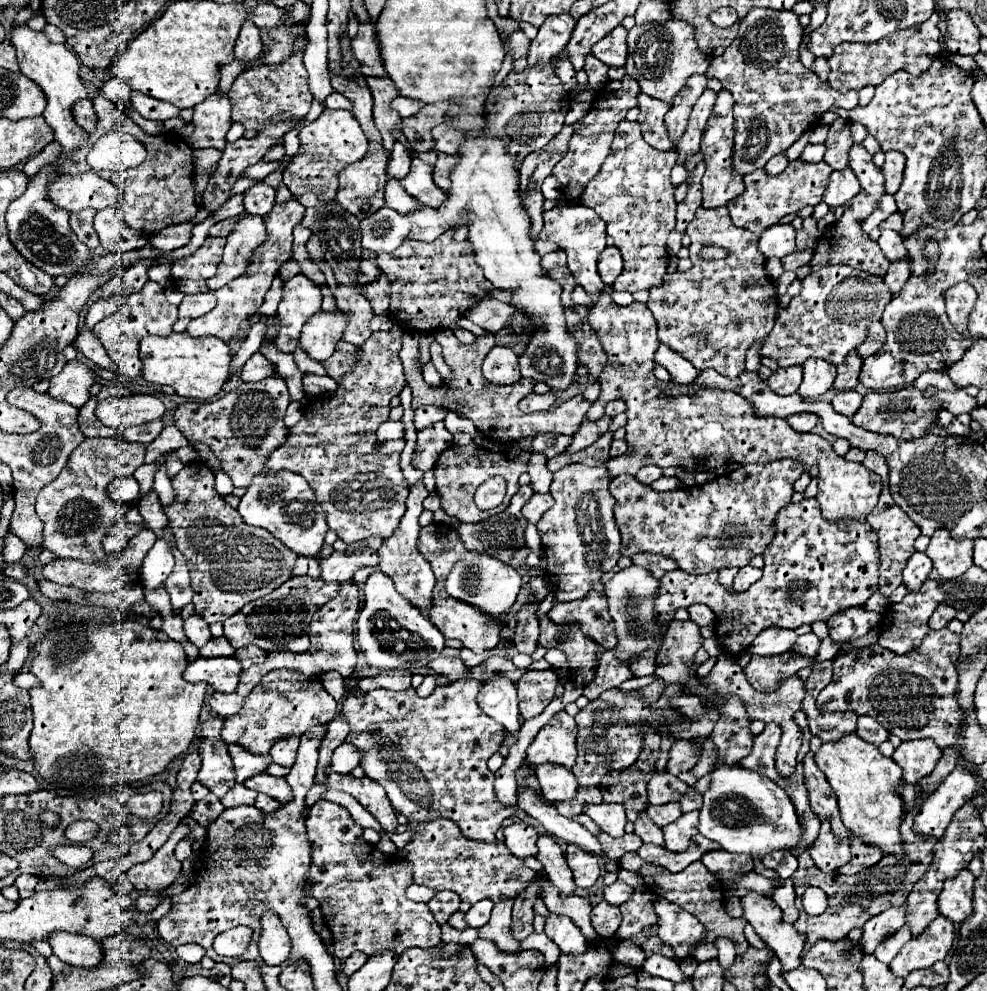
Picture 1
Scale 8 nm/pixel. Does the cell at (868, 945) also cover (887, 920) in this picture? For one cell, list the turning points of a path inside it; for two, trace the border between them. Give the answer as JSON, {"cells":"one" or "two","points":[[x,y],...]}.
{"cells":"one","points":[[878,932]]}

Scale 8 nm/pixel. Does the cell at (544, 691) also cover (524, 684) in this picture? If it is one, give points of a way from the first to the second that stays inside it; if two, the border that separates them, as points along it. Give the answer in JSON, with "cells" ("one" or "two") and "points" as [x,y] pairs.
{"cells":"one","points":[[534,690]]}

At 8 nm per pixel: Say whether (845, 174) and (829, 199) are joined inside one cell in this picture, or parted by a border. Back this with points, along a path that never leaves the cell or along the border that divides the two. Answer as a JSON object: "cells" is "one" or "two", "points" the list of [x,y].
{"cells":"one","points":[[843,188]]}

